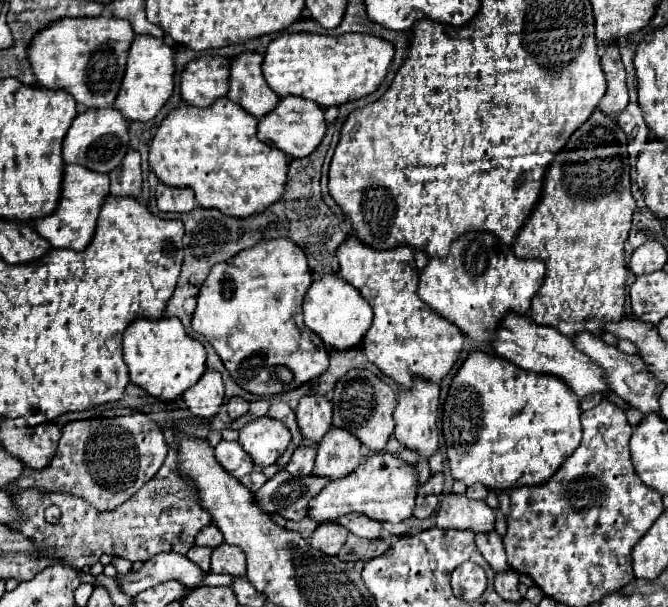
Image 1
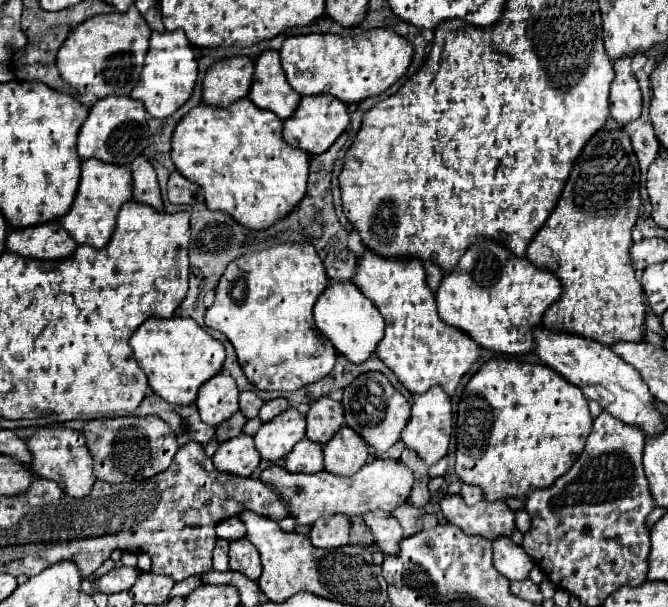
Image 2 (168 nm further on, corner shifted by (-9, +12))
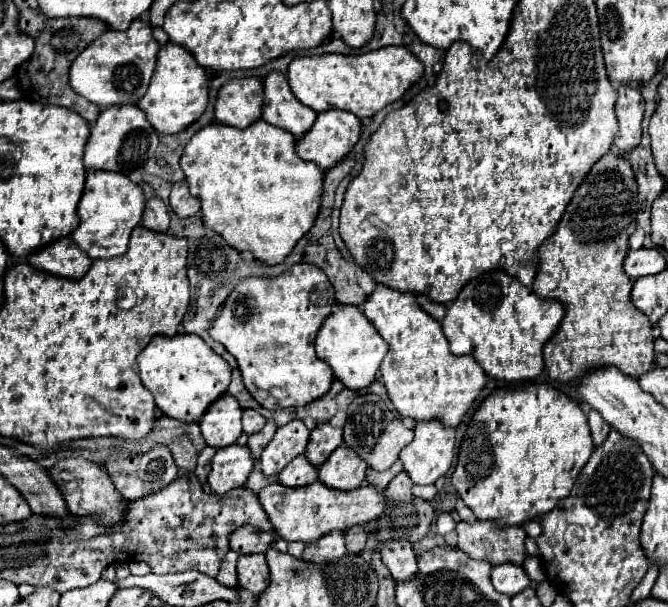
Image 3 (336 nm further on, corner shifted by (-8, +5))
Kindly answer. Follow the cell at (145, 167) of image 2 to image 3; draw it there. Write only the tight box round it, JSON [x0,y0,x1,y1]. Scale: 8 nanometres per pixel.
[143,197,169,233]

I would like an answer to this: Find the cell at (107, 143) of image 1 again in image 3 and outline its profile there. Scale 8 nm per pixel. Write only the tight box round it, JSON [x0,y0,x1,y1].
[83,105,159,175]

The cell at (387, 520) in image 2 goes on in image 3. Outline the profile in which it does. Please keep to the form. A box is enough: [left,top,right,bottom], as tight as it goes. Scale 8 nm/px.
[381,541,417,581]

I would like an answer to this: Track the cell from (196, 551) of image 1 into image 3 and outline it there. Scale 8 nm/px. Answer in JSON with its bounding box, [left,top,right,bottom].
[217,551,239,589]

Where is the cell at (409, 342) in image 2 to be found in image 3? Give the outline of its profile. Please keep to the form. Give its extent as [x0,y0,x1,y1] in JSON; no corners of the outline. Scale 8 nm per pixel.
[363,285,487,427]

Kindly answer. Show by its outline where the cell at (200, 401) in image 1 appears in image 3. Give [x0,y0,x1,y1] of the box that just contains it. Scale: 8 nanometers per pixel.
[201,395,243,447]

